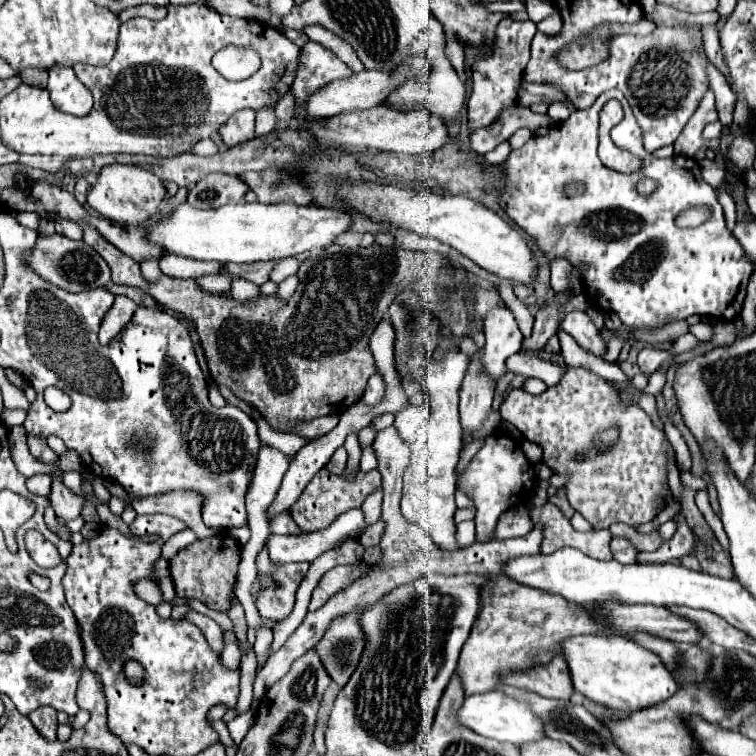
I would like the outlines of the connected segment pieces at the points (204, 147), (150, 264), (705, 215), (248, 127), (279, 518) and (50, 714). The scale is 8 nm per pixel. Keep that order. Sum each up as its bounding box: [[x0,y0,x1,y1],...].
[[192,139,218,155],[142,259,162,282],[676,205,712,227],[220,109,254,147],[270,511,302,535],[30,707,58,739]]

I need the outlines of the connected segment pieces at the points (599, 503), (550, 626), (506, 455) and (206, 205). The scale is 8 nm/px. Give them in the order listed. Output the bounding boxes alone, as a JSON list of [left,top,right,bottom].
[[500,353,676,529],[458,575,616,695],[460,433,536,541],[188,173,248,209]]

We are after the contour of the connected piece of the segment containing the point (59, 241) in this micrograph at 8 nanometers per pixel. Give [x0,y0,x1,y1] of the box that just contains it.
[30,235,110,293]

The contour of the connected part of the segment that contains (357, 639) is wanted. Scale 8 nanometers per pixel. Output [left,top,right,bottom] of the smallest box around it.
[316,609,364,687]

